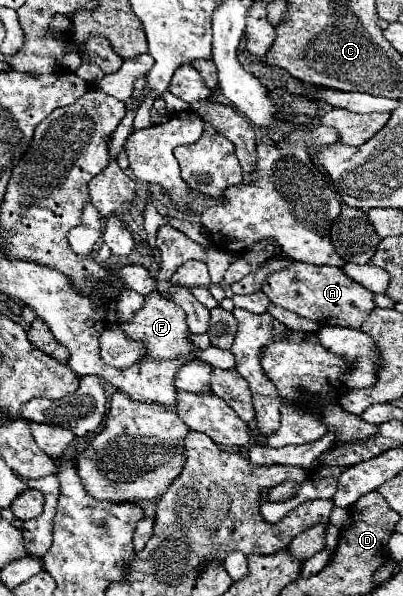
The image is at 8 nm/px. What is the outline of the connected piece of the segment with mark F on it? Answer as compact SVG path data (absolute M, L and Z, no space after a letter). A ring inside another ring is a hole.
M154 292L152 296L146 296L146 304L134 314L134 318L126 324L122 324L122 328L128 332L128 336L132 340L140 340L142 344L146 344L148 348L148 358L154 360L164 360L164 358L178 358L184 356L192 350L196 350L194 344L188 342L188 326L186 326L186 314L184 310L174 304L172 300L162 298L158 292Z

